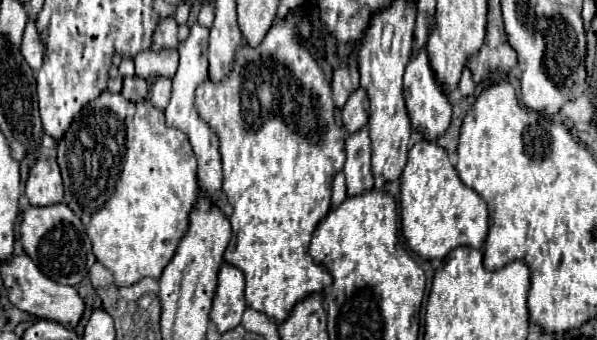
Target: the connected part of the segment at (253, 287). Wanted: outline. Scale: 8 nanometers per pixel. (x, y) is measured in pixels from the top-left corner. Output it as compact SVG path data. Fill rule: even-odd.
M287 16L283 22L271 26L257 48L243 46L237 52L237 62L227 80L205 80L195 92L195 108L199 116L213 128L219 138L219 152L223 162L223 192L233 206L229 218L233 236L223 254L223 260L245 274L245 296L249 308L263 312L281 324L295 304L307 294L323 292L333 284L331 274L313 264L309 256L311 236L329 212L331 182L345 162L345 134L333 118L331 88L313 56L297 42L297 36L309 38L311 26L303 16Z

